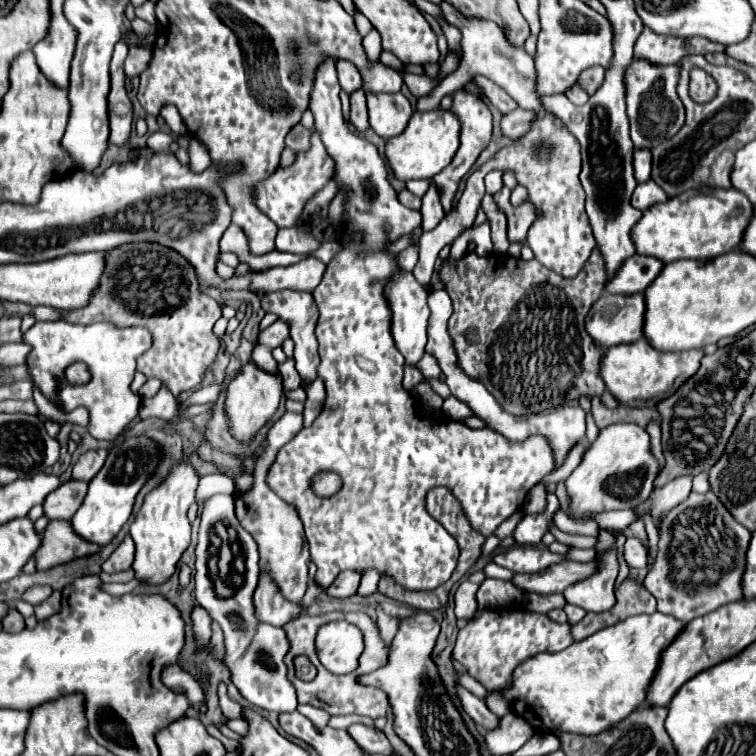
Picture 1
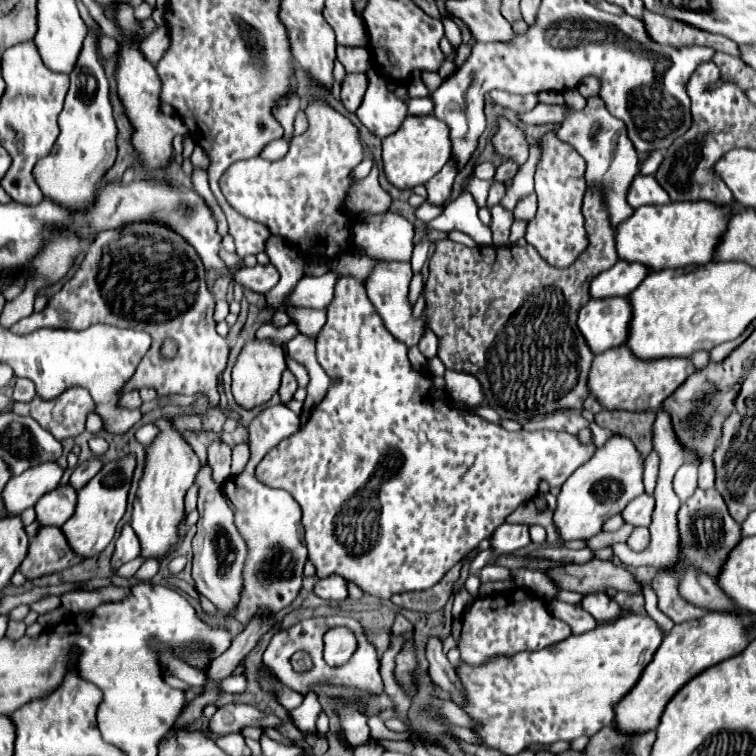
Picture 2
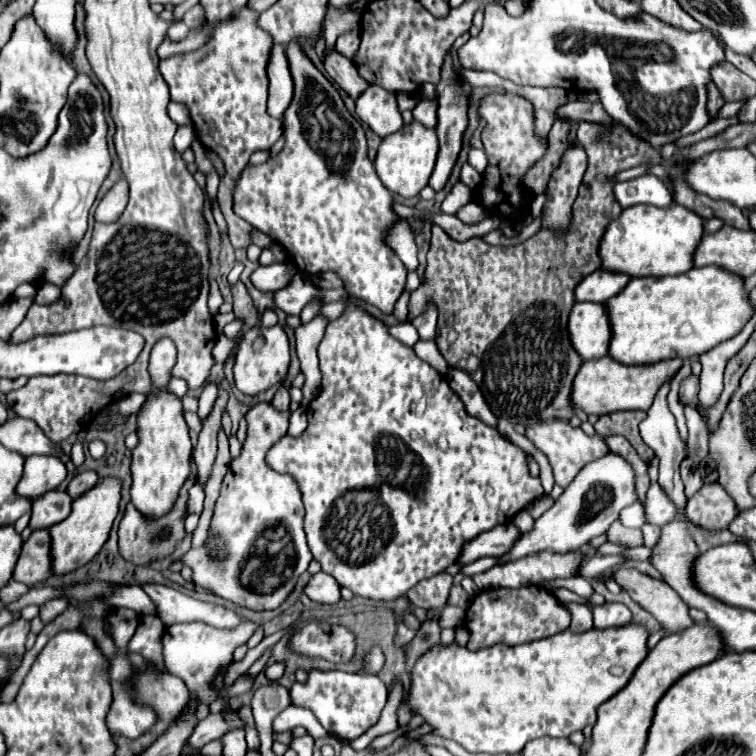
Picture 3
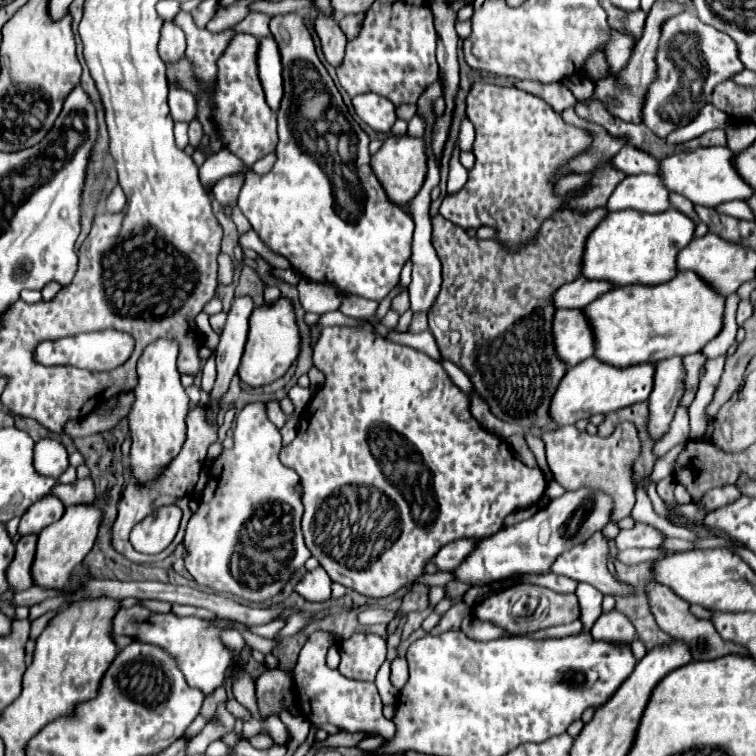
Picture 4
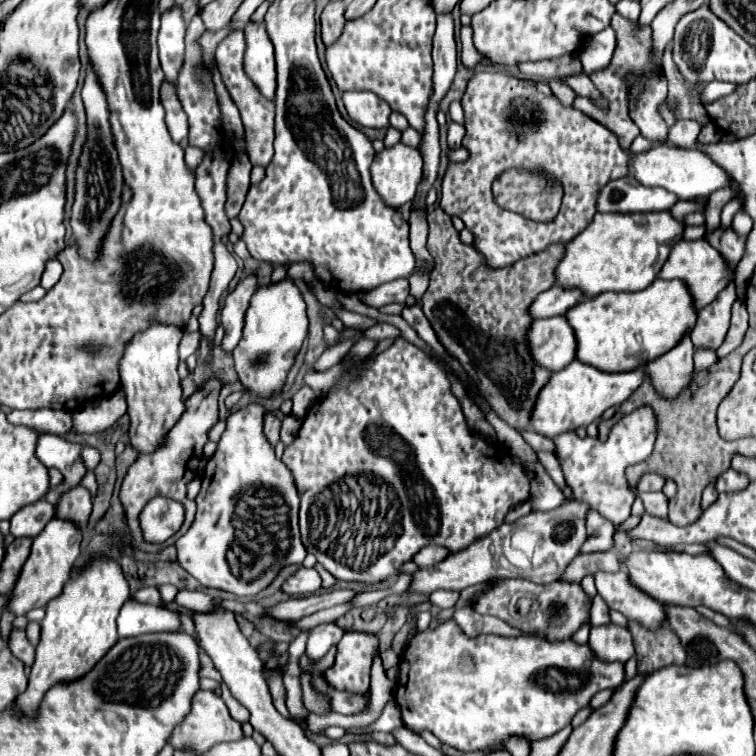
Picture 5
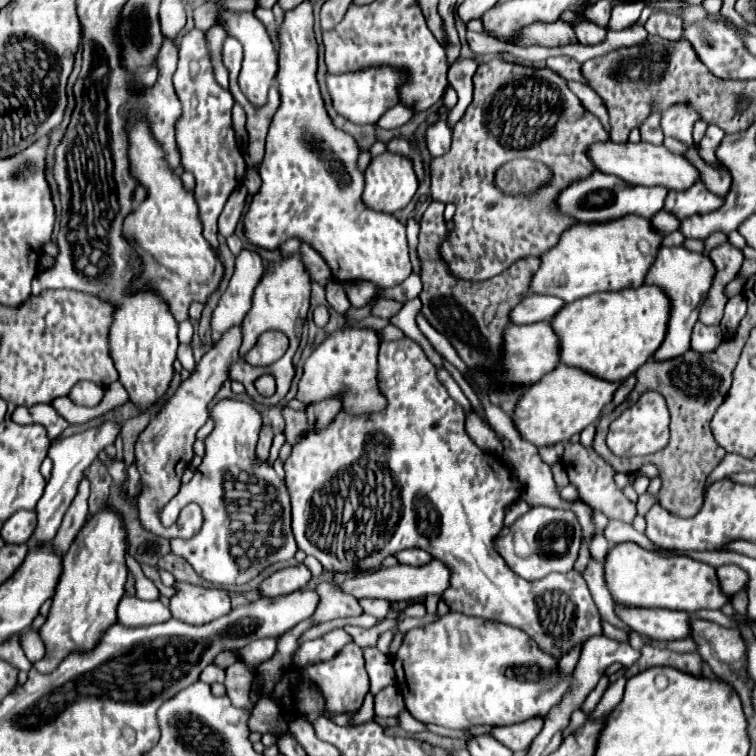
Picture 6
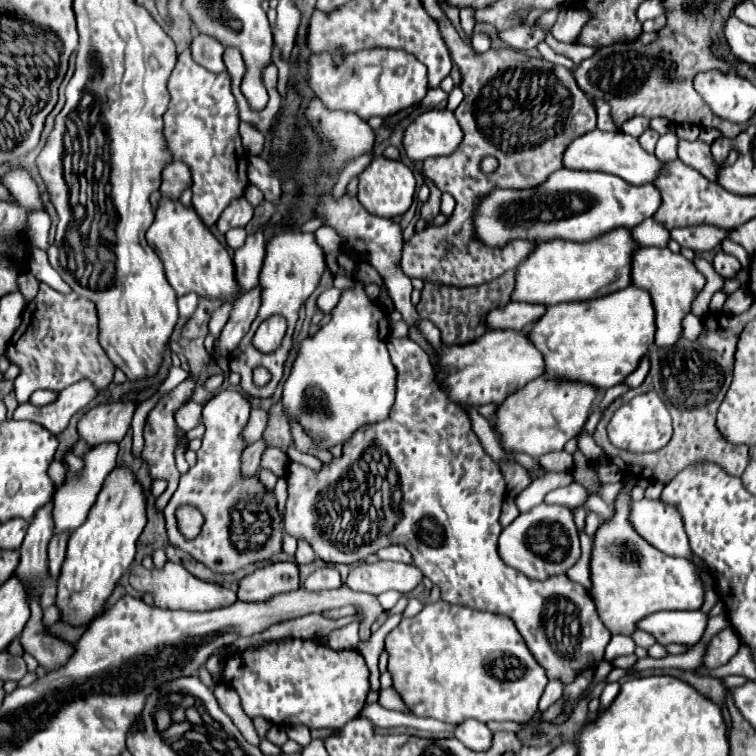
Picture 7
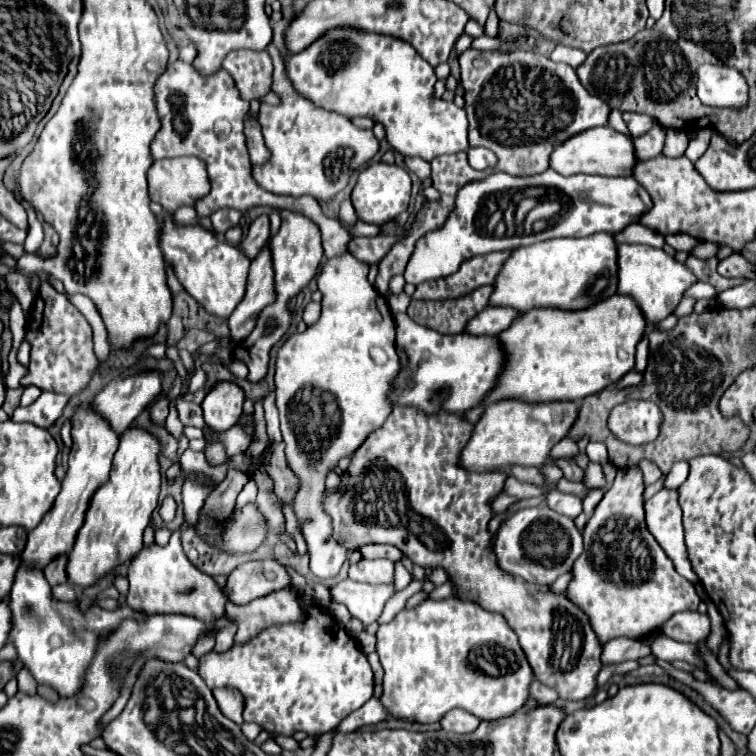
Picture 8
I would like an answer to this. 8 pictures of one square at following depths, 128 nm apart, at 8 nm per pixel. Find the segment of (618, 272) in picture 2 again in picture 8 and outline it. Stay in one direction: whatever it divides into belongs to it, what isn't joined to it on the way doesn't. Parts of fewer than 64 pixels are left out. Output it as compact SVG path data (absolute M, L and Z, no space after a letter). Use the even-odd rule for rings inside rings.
M488 306L466 324L464 332L472 334L472 336L496 336L512 324L516 314L518 312L514 308L492 308L492 306Z

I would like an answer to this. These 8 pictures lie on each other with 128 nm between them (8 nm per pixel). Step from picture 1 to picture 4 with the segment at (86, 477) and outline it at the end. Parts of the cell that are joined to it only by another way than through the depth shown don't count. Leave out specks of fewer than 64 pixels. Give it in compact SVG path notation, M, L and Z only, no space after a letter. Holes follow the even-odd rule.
M76 480L74 484L56 484L52 488L52 494L68 508L68 506L76 506L76 504L94 504L96 496L94 496L94 482L88 480Z

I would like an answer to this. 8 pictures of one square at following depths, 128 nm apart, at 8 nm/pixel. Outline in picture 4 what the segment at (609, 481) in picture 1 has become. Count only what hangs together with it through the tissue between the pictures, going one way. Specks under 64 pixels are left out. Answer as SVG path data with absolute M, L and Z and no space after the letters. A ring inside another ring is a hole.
M586 488L564 492L564 496L552 500L532 518L502 528L492 536L480 538L476 542L476 548L462 560L458 568L452 570L454 580L470 586L484 586L520 574L548 574L562 552L568 552L576 544L582 544L586 538L592 536L592 532L608 524L610 510L612 500L608 500L608 496L600 492L592 492Z

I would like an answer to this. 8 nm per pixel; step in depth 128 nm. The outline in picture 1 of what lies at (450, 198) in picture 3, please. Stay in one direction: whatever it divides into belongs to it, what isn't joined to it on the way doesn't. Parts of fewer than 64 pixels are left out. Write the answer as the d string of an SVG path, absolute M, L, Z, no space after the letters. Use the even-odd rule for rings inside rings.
M326 56L316 68L310 92L310 110L316 120L314 130L320 132L328 154L336 160L336 180L340 182L340 188L348 188L348 230L362 230L364 242L346 246L328 264L322 282L312 292L320 310L316 324L316 338L320 342L318 376L326 384L326 402L314 424L302 428L280 448L268 470L266 484L298 510L310 544L312 562L318 566L314 580L322 588L328 588L342 570L364 572L374 568L380 576L392 578L406 590L434 590L452 576L460 550L454 536L450 536L440 522L428 516L426 492L436 486L446 486L462 504L472 528L488 538L506 518L522 508L528 492L556 470L556 462L552 446L544 436L530 436L522 442L512 442L488 426L476 430L456 420L434 420L416 410L416 398L402 386L404 356L400 356L392 340L390 312L382 296L384 280L388 280L398 266L390 254L382 252L382 248L388 240L396 240L420 226L422 214L398 202L398 196L386 178L386 164L376 146L366 142L362 136L348 132L342 120L338 92L336 60ZM324 470L336 472L342 480L342 488L328 498L322 498L312 490L312 478Z

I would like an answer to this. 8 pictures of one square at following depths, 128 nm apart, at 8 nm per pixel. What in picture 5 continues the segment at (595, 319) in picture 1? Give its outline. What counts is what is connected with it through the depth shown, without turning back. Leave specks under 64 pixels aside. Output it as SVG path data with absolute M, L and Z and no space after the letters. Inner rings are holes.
M564 316L534 320L526 340L532 360L548 372L558 372L576 358L576 338Z

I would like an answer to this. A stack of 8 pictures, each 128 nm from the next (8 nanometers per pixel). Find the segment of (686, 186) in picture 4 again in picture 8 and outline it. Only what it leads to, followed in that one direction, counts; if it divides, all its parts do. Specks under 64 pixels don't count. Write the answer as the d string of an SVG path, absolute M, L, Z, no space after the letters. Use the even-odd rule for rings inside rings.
M610 126L602 128L590 128L584 130L572 138L568 138L564 144L554 148L550 154L550 168L556 170L562 176L568 174L602 174L602 176L630 176L632 168L636 164L632 138L616 132Z

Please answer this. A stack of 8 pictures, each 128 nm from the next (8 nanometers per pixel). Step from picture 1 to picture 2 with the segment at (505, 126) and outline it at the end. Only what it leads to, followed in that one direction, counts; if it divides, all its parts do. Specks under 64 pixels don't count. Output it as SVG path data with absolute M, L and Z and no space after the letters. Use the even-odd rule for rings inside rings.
M538 104L532 112L520 114L520 118L526 124L560 124L564 120L564 116L568 116L568 106L560 106L560 104Z

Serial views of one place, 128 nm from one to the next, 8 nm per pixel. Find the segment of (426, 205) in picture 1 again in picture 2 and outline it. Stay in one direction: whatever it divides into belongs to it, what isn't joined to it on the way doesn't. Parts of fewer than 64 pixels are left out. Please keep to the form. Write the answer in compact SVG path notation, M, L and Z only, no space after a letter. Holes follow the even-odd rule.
M452 156L448 160L448 164L426 184L426 190L428 190L428 202L430 204L436 204L436 206L442 206L448 196L450 196L450 190L452 190L452 182L458 174L458 164L456 164L456 158Z

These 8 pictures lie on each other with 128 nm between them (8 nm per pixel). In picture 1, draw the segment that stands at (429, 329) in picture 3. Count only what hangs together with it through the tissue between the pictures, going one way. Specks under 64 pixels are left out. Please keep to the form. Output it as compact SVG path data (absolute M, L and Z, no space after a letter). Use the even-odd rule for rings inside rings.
M424 352L424 356L420 358L420 362L418 362L416 366L422 370L426 382L428 382L430 378L438 378L438 376L442 374L442 370L440 370L440 366L438 366L438 360L436 360L432 354L428 354L428 352Z

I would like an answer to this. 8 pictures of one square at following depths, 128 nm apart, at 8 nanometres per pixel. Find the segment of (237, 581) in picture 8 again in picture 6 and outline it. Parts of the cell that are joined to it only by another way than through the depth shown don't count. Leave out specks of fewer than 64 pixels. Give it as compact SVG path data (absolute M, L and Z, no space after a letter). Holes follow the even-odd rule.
M296 564L296 566L288 566L288 568L282 568L274 574L270 574L268 578L262 580L262 584L258 586L260 594L262 596L282 596L282 594L288 594L288 592L296 592L296 590L302 590L308 580L310 580L310 572L304 564Z

